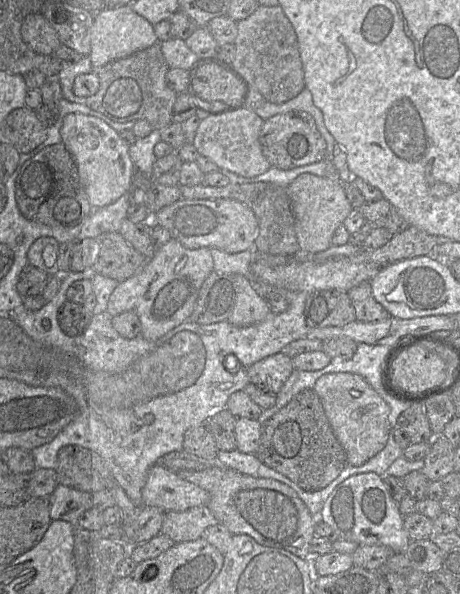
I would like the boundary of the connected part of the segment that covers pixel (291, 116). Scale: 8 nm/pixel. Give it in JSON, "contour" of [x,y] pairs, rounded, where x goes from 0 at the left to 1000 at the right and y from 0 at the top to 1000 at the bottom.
{"contour":[[[637,185],[574,202],[563,226],[570,258],[591,281],[630,286],[709,268],[709,237],[676,192]]]}

